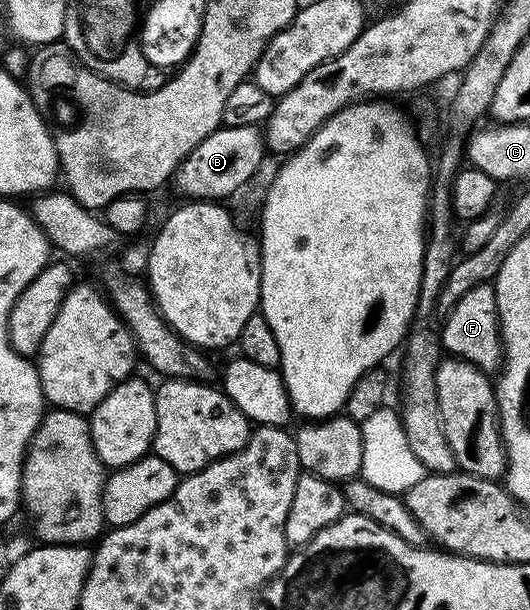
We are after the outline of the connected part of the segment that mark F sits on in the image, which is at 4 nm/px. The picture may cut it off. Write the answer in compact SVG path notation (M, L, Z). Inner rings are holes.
M485 284L470 288L462 300L443 319L440 330L441 347L451 357L464 359L489 376L499 371L504 360L504 342L500 338L500 317L495 285Z

